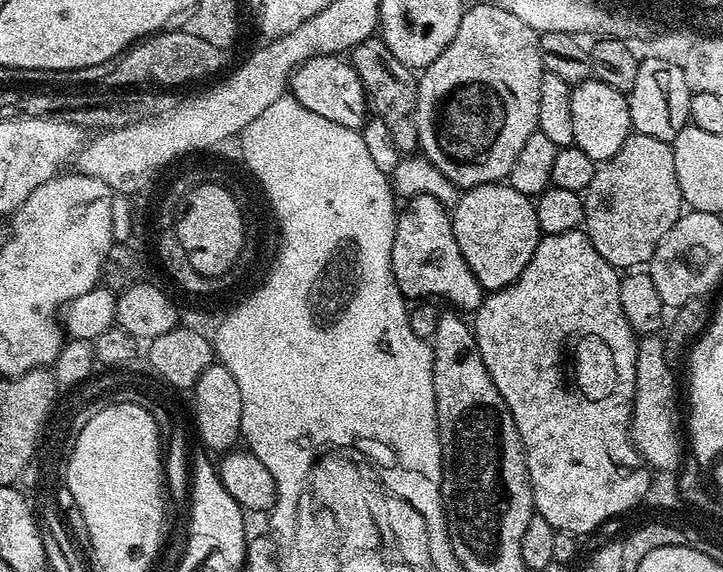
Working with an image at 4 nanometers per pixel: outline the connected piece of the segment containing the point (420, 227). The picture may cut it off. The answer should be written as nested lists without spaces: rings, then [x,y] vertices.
[[[426,194],[411,197],[407,204],[397,215],[394,246],[391,247],[395,284],[405,299],[424,300],[432,298],[428,296],[441,296],[453,304],[449,304],[453,309],[464,314],[474,314],[486,293],[478,278],[474,278],[470,266],[466,266],[462,250],[458,250],[458,238],[454,238],[449,209]]]

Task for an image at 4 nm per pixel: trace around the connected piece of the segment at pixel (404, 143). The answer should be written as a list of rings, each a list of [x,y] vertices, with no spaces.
[[[381,38],[365,40],[350,52],[352,69],[360,75],[364,91],[370,97],[370,108],[375,119],[386,122],[394,146],[402,154],[412,154],[419,149],[416,103],[418,102],[418,76],[415,71],[403,65],[390,52],[389,46]]]

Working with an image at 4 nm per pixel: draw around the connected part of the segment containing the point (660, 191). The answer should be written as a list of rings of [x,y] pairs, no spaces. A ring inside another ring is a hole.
[[[636,132],[622,142],[618,154],[603,161],[597,167],[590,186],[583,192],[584,222],[583,231],[588,241],[606,258],[606,262],[617,270],[636,270],[651,261],[654,250],[666,238],[666,234],[678,222],[682,215],[682,197],[678,186],[678,174],[674,170],[672,145],[667,140],[650,138]]]

